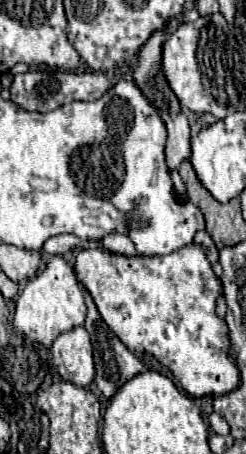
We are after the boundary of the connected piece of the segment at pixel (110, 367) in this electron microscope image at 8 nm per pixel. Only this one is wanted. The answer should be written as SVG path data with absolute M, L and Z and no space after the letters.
M83 288L83 296L85 296L85 304L87 304L87 320L85 320L85 330L89 332L91 336L91 342L93 342L93 356L95 356L95 384L97 388L103 392L105 398L111 398L129 378L141 374L145 368L143 364L121 344L121 340L109 330L109 326L103 322L103 318L99 316L97 312L97 306L91 298L91 294Z

